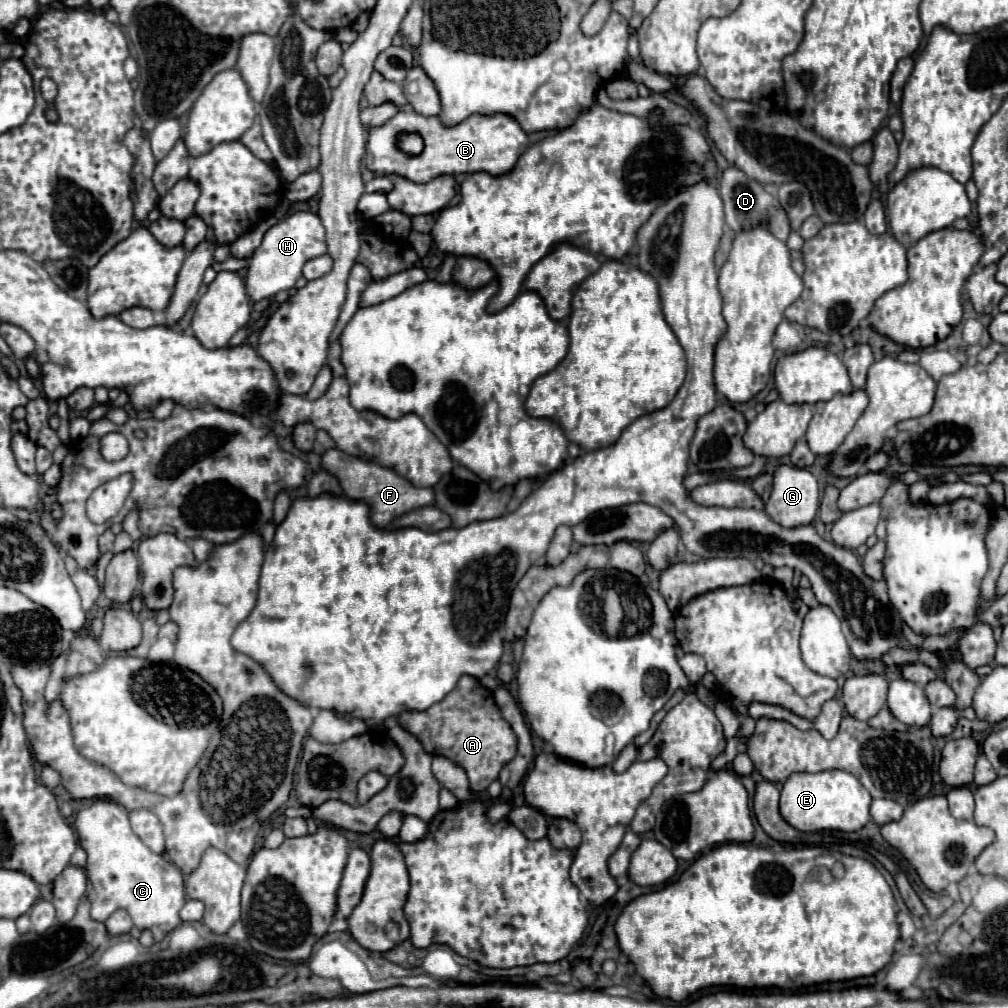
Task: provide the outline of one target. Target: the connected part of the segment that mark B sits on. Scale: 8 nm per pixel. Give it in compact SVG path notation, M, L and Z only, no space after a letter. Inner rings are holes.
M400 110L386 124L370 128L366 140L366 156L364 164L370 172L376 174L398 174L416 184L424 184L432 178L444 174L472 174L472 172L488 172L488 174L506 174L514 168L518 156L528 146L528 134L520 128L520 124L506 114L482 116L474 114L456 126L444 126L438 116L420 116L416 112ZM402 132L416 132L424 140L424 150L420 154L406 154L396 146L396 140Z

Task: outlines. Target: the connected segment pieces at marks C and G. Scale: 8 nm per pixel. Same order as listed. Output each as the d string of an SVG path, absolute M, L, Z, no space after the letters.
M94 800L76 814L74 826L80 836L80 846L88 854L86 870L96 896L114 902L112 912L116 908L128 910L134 926L140 930L152 930L156 942L182 922L178 912L186 902L184 874L176 864L166 860L166 856L154 854L142 844L130 828L126 808L120 808L120 804L112 800Z
M782 464L782 466L776 468L772 494L770 494L770 500L766 502L766 512L774 522L778 522L778 524L782 524L786 528L812 524L812 520L814 520L814 516L818 512L818 506L820 506L818 482L816 482L816 478L814 478L814 474L810 470L788 466L788 464Z

